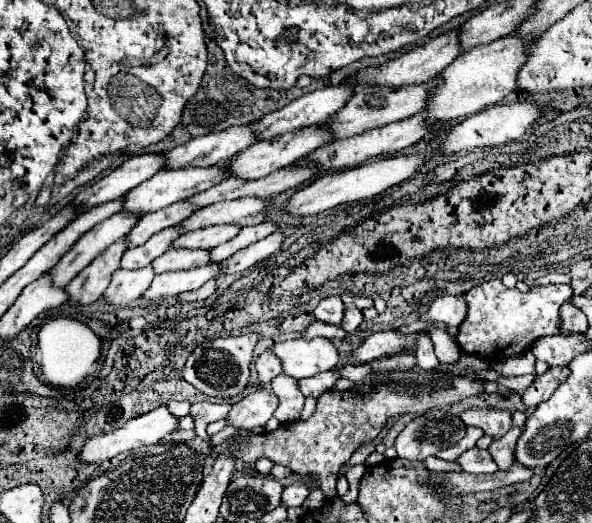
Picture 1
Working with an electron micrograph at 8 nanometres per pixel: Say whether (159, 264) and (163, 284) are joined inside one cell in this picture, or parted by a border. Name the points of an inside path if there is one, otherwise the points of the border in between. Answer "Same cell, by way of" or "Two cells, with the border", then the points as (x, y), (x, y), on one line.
Two cells, with the border (155, 275), (172, 271), (189, 271), (190, 269), (197, 269), (198, 267), (203, 267), (204, 265), (207, 265), (210, 262)

